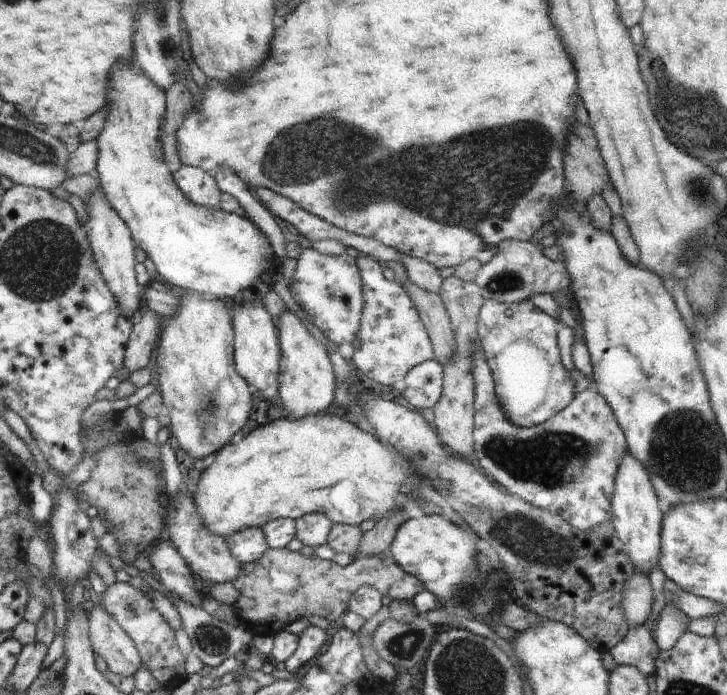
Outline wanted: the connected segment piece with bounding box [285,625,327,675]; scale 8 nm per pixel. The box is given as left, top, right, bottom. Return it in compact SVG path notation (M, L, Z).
M309 625L301 634L299 648L289 660L285 663L285 668L291 674L297 674L299 668L305 666L307 662L313 660L321 646L327 642L327 632L321 628Z

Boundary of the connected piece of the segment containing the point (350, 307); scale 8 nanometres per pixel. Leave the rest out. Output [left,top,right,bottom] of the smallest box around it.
[291,247,366,344]

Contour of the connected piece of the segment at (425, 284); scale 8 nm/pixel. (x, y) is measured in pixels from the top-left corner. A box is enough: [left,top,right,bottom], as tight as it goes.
[399,251,444,294]

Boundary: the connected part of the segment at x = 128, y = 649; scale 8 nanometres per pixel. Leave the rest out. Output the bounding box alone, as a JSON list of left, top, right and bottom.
[89,604,143,678]

